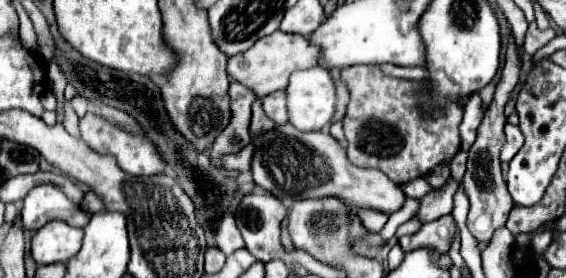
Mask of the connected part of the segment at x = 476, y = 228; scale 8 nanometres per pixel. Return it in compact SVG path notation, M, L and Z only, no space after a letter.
M509 35L509 39L507 39L507 51L505 51L505 63L503 63L503 69L501 69L501 79L495 85L493 101L489 103L489 107L485 111L485 117L483 117L479 129L477 129L477 139L475 139L475 143L469 149L467 171L465 171L465 177L463 177L463 189L465 189L465 195L469 197L469 203L471 203L469 217L467 217L467 227L473 233L473 237L477 241L481 241L483 245L487 245L491 241L493 231L497 227L503 227L507 223L507 215L509 215L509 211L513 207L513 199L511 199L511 195L507 191L507 185L505 185L505 181L501 177L499 151L501 151L501 147L505 143L503 127L507 123L505 113L503 113L503 107L505 107L505 103L509 99L509 93L517 85L519 67L521 67L519 51L517 51L517 45L515 45L513 35Z

